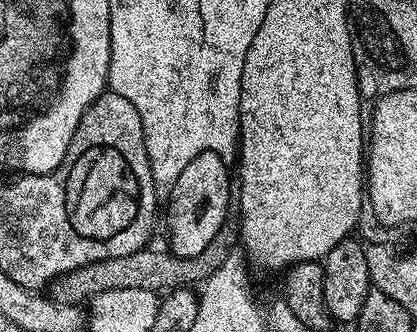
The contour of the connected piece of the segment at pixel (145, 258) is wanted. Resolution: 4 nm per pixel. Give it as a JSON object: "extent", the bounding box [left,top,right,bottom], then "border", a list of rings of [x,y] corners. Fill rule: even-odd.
{"extent":[49,177,241,305],"border":[[[233,177],[229,183],[229,198],[221,228],[213,235],[213,240],[199,255],[181,257],[169,249],[159,251],[154,247],[139,249],[131,255],[117,256],[116,259],[99,260],[97,263],[87,264],[85,267],[75,268],[61,277],[56,277],[49,286],[51,300],[59,305],[78,305],[88,302],[102,291],[125,290],[153,290],[163,293],[177,288],[193,287],[202,284],[225,263],[229,255],[240,244],[240,207],[241,181]]]}

